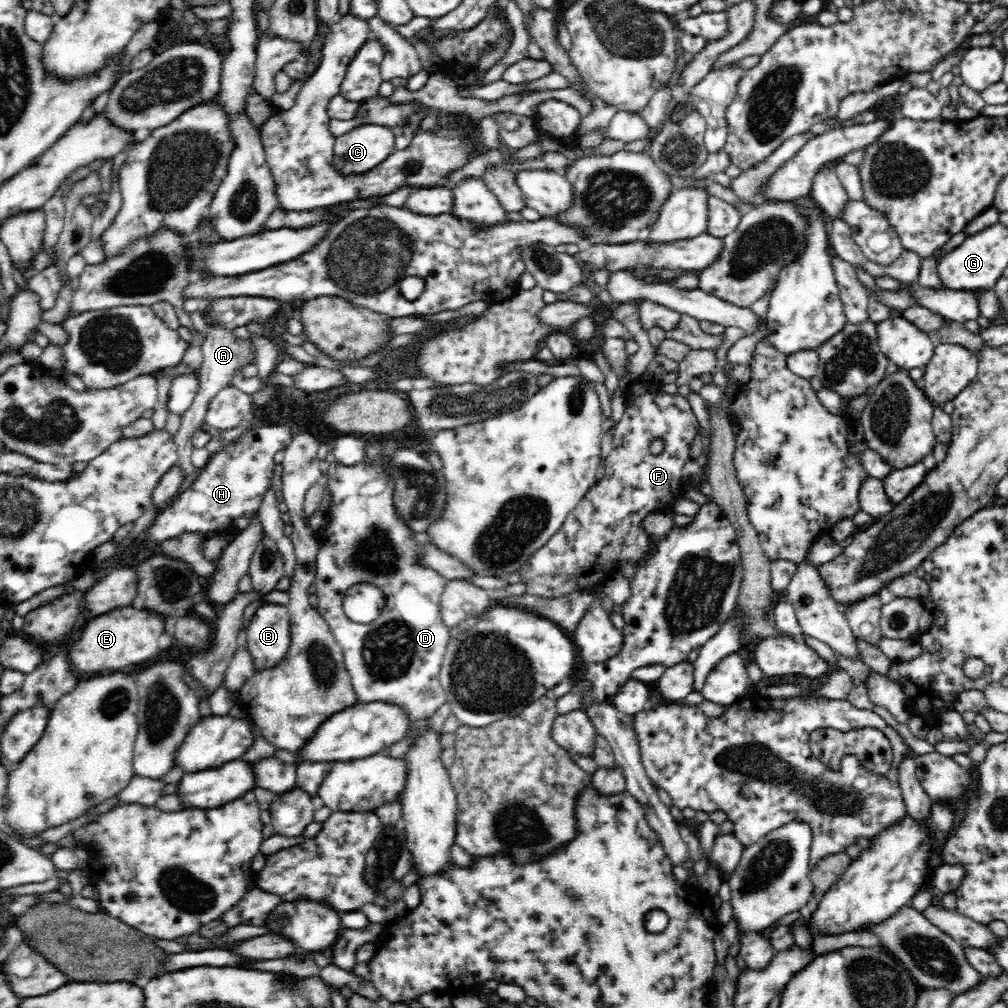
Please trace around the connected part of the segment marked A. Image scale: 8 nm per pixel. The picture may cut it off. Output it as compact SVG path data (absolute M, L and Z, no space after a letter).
M207 299L208 305L203 310L200 310L202 314L204 314L204 319L206 320L206 333L203 338L203 340L200 340L201 350L203 352L203 361L201 364L201 367L198 369L199 371L199 379L200 379L200 386L196 395L196 398L194 399L194 402L190 405L190 408L186 409L186 412L181 415L181 418L179 422L181 423L181 426L174 436L174 444L176 447L176 464L178 467L180 467L180 471L182 471L182 484L186 486L186 484L197 474L198 469L192 465L192 462L190 461L190 455L192 454L193 446L192 446L192 434L194 434L194 430L198 430L198 426L204 423L204 414L206 414L206 410L208 410L208 404L220 390L226 387L232 386L232 379L234 378L235 374L238 374L240 370L249 364L256 364L256 358L257 358L257 351L252 342L250 340L246 339L240 339L236 337L232 333L232 329L230 328L224 328L221 324L213 324L213 322L209 322L207 318L205 318L205 312L216 302L218 299Z

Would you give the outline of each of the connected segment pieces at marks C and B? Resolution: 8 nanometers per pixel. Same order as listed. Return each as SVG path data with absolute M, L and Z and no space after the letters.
M364 124L335 139L334 169L344 175L368 173L394 152L390 127Z
M264 600L247 627L248 644L255 668L264 670L286 657L290 647L290 615L287 605Z

